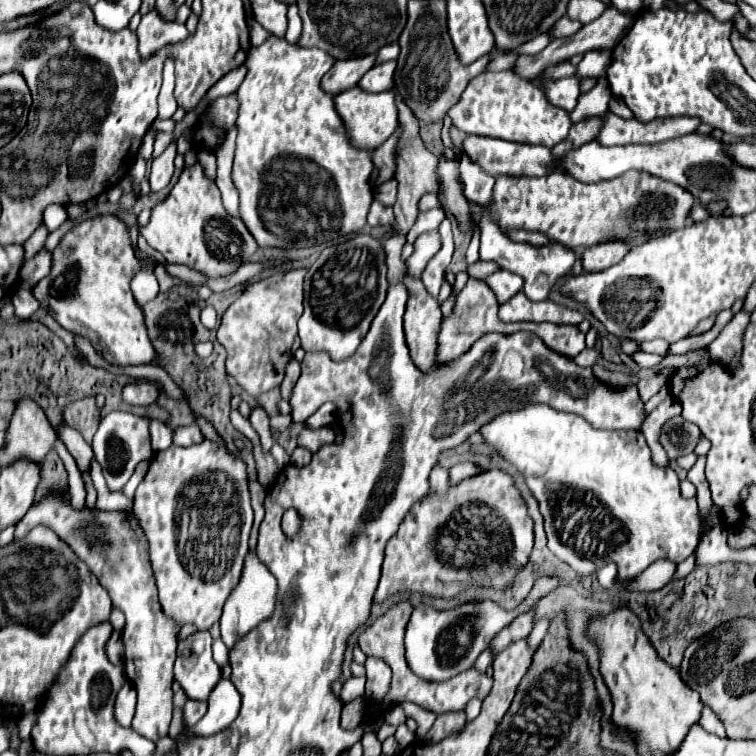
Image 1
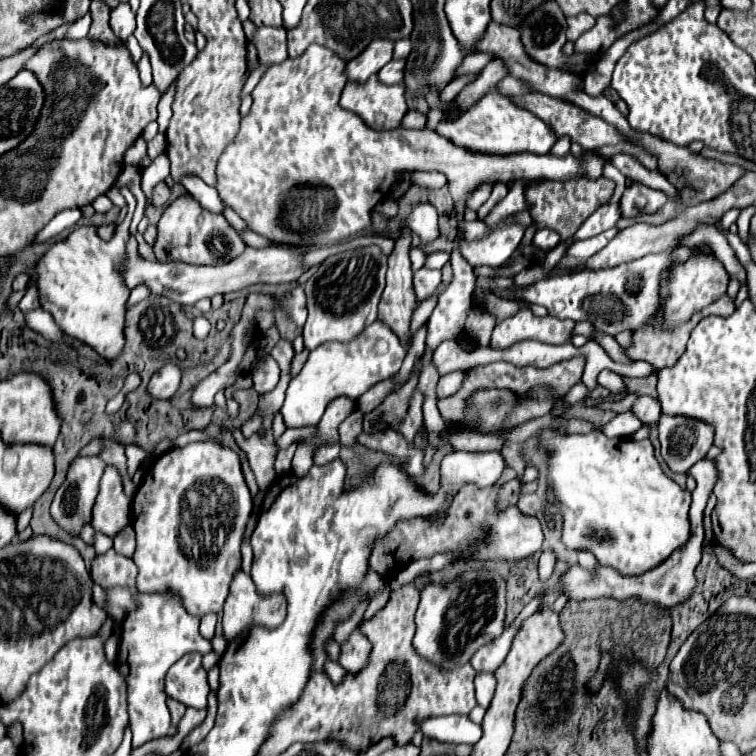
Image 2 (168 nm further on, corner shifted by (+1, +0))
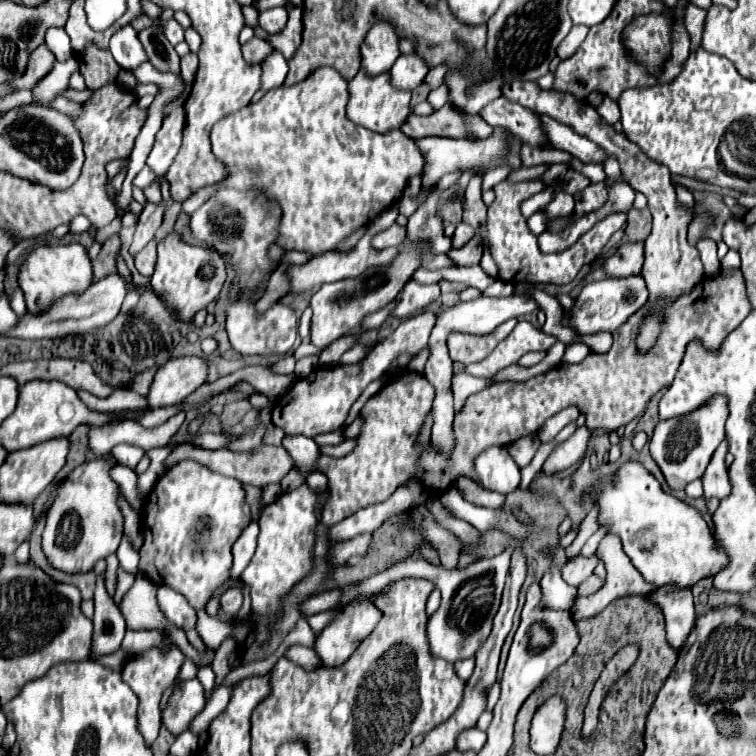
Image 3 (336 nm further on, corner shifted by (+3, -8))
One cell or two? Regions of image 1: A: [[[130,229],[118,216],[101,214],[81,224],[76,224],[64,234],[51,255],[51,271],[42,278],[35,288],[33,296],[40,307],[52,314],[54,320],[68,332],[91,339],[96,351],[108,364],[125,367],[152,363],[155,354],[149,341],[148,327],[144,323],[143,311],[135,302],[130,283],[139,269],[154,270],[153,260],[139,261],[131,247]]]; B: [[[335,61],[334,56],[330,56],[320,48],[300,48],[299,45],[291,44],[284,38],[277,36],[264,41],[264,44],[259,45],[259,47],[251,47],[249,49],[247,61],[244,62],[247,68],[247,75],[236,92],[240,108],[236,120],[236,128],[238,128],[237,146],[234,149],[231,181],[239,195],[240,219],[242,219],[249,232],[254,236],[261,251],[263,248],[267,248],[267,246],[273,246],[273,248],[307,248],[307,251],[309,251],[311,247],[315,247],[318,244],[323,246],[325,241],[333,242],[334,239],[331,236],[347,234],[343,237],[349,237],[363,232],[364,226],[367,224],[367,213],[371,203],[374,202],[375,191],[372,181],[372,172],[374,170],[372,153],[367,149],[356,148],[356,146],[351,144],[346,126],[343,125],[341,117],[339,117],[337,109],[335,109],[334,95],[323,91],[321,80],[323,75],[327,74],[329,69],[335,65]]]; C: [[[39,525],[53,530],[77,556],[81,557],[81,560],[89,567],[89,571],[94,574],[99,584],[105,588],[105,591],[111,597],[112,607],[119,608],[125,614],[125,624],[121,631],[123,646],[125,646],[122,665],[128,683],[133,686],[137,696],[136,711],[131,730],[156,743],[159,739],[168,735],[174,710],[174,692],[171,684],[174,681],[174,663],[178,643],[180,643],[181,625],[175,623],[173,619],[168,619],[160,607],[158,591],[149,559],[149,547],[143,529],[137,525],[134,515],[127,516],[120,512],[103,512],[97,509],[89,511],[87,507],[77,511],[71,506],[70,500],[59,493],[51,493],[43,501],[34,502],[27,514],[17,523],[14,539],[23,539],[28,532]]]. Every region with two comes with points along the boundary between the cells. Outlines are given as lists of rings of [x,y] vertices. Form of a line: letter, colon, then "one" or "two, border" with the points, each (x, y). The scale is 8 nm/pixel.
A: one
B: one
C: one

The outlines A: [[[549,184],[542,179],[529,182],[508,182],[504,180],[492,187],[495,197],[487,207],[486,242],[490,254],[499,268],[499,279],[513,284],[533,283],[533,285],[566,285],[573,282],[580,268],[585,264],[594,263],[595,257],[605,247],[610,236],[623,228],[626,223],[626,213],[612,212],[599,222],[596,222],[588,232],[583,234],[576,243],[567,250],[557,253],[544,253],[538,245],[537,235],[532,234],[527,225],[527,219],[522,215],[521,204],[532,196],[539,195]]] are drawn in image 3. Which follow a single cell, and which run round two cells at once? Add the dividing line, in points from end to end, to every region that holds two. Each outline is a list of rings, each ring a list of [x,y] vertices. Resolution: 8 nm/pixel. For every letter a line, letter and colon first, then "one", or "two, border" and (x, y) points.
A: one

